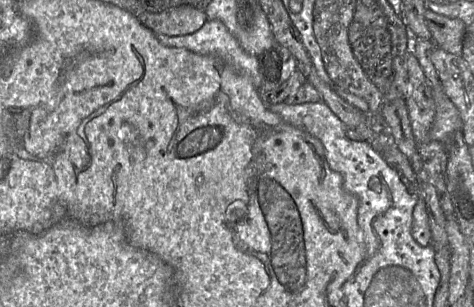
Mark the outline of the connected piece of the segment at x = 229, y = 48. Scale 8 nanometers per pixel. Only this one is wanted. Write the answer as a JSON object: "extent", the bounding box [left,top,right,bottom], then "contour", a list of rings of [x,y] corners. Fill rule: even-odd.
{"extent":[155,19,261,89],"contour":[[[207,19],[199,30],[188,35],[155,35],[164,46],[185,48],[200,55],[216,56],[233,68],[248,74],[257,89],[261,86],[258,58],[245,52],[220,20]]]}

